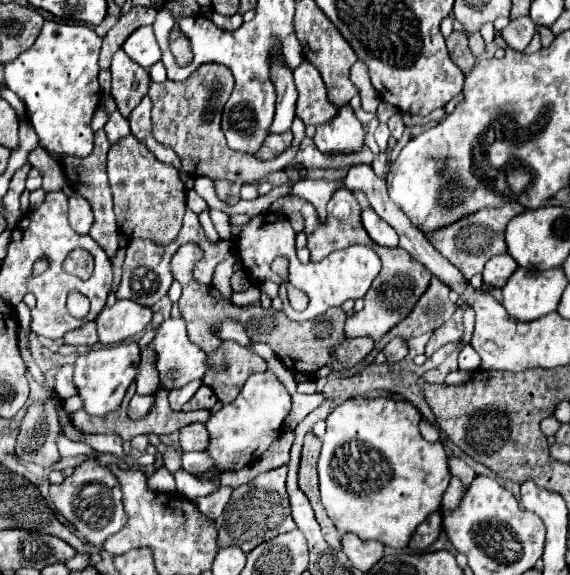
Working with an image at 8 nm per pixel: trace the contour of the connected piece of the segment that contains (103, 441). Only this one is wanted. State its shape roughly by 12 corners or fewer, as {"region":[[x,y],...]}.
{"region":[[61,402],[58,413],[64,433],[72,441],[110,452],[130,468],[153,464],[155,455],[126,454],[118,434],[85,434],[69,423]]}

